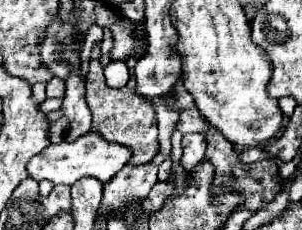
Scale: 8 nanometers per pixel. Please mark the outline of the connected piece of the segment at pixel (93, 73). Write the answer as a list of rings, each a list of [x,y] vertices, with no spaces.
[[[96,47],[90,57],[90,71],[86,75],[86,103],[92,111],[92,129],[100,137],[108,141],[116,141],[126,145],[132,151],[128,165],[142,165],[156,157],[158,153],[158,127],[156,127],[156,111],[146,97],[134,95],[134,81],[128,81],[122,89],[110,89],[104,81],[102,65],[100,65],[100,49]]]

